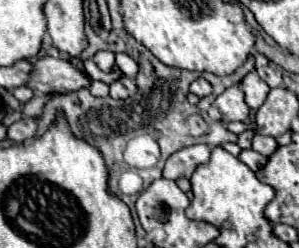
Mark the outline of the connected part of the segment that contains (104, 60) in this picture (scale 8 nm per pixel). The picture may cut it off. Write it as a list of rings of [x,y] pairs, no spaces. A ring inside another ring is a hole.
[[[98,51],[94,57],[94,63],[102,69],[102,71],[106,71],[106,73],[110,73],[112,69],[114,69],[114,53],[112,51]]]

